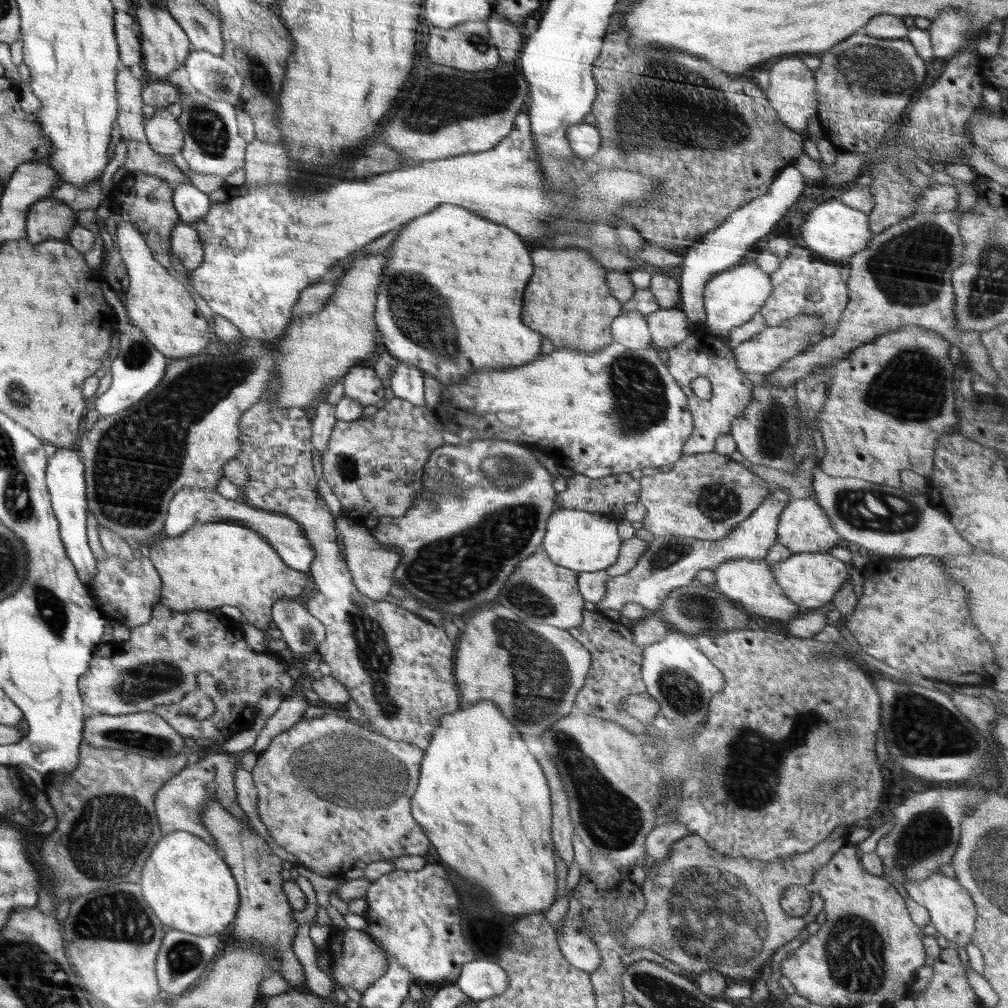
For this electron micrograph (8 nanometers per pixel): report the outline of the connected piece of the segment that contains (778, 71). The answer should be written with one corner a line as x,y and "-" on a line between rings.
786,58
774,64
769,72
769,87
766,89
767,100
777,117
797,133
806,135
808,118
817,116
818,100
816,100
816,81
810,68
806,68
803,58

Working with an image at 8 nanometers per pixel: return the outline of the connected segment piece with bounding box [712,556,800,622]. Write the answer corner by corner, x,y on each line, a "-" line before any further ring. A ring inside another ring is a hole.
744,556
721,562
714,570
714,582
716,589
730,599
736,602
745,612
758,614
764,620
783,620
789,622
798,616
799,606
792,600
788,600
782,592
782,588
776,584
775,576
769,568
769,565
763,559
748,559

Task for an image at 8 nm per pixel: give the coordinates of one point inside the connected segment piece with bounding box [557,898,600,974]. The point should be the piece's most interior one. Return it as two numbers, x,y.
578,950

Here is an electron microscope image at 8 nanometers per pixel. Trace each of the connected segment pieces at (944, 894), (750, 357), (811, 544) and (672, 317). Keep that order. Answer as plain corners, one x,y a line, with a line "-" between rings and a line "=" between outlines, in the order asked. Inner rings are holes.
936,871
927,876
927,879
906,881
905,888
912,900
928,909
936,931
944,936
952,946
966,948
969,943
972,944
976,907
971,899
971,894
963,886
960,886
956,878
944,876
941,871
=
798,315
775,327
766,327
760,334
733,349
737,365
745,373
760,372
760,374
766,375
774,372
784,362
798,356
811,348
814,342
822,339
822,336
818,336
818,334
821,334
823,330
825,330
824,321
816,315
=
814,497
805,500
792,499
782,510
778,522
777,542
783,544
791,554
802,552
828,553
830,548
836,547
836,542
842,538
830,525
828,517
824,515
822,507
816,502
=
680,307
658,309
646,317
651,334
651,347
668,350
680,344
697,323
691,322

